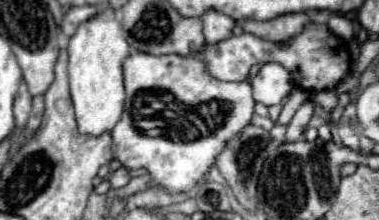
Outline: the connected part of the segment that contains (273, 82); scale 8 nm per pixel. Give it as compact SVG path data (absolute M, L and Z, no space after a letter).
M266 62L250 84L254 90L254 100L266 106L280 104L294 88L290 72L278 62Z

